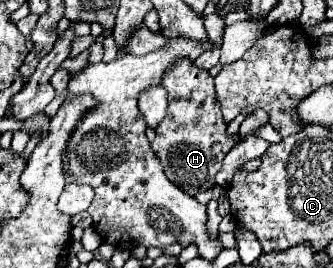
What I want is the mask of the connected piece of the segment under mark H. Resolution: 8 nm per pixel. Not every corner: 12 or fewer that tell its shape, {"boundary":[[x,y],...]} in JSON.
{"boundary":[[180,58],[152,150],[196,196],[216,184],[226,134],[214,76]]}

